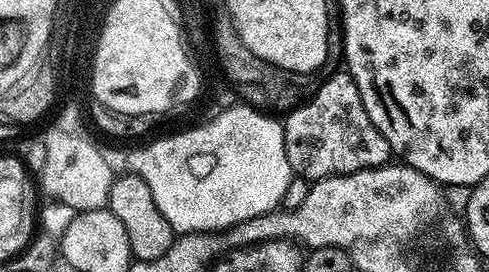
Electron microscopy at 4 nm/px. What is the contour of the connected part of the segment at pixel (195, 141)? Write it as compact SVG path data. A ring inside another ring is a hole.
M246 103L230 109L222 108L218 117L206 125L197 125L186 133L173 133L150 143L146 149L137 149L129 157L128 168L151 187L155 207L171 223L174 234L216 233L231 229L257 215L272 213L287 191L287 183L295 176L291 163L287 163L285 150L285 126L276 116L253 108Z

